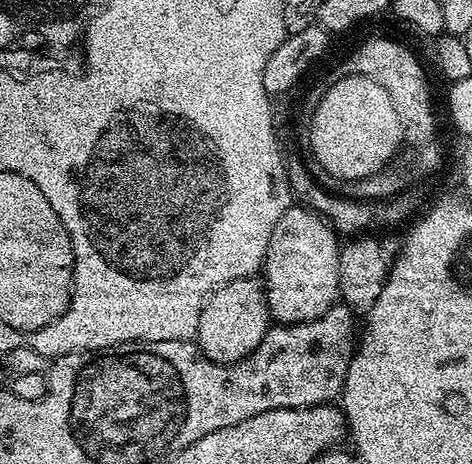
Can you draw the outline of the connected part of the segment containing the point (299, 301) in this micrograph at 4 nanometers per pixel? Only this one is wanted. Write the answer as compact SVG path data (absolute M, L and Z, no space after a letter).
M307 207L286 210L270 235L262 266L268 295L268 312L273 322L297 325L313 321L337 304L338 259L342 248L338 234L325 218Z

